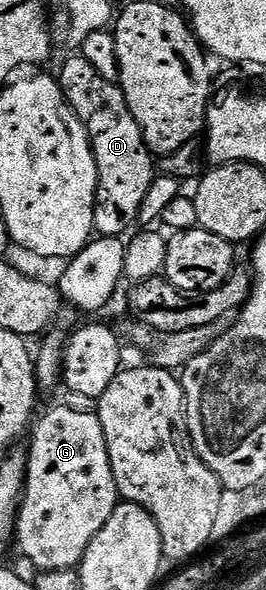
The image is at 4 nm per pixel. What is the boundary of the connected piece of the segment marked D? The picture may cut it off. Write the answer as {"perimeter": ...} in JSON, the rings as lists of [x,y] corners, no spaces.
{"perimeter":[[[79,57],[66,60],[60,67],[58,82],[64,91],[64,100],[72,106],[73,116],[86,129],[98,169],[100,186],[96,189],[95,234],[100,237],[127,236],[133,230],[131,227],[137,226],[140,206],[142,201],[146,201],[146,192],[150,190],[154,178],[154,156],[142,137],[142,129],[138,125],[138,121],[134,121],[134,113],[130,113],[130,109],[126,105],[124,91],[117,84],[106,81],[106,77],[99,75],[91,67],[90,61]]]}

